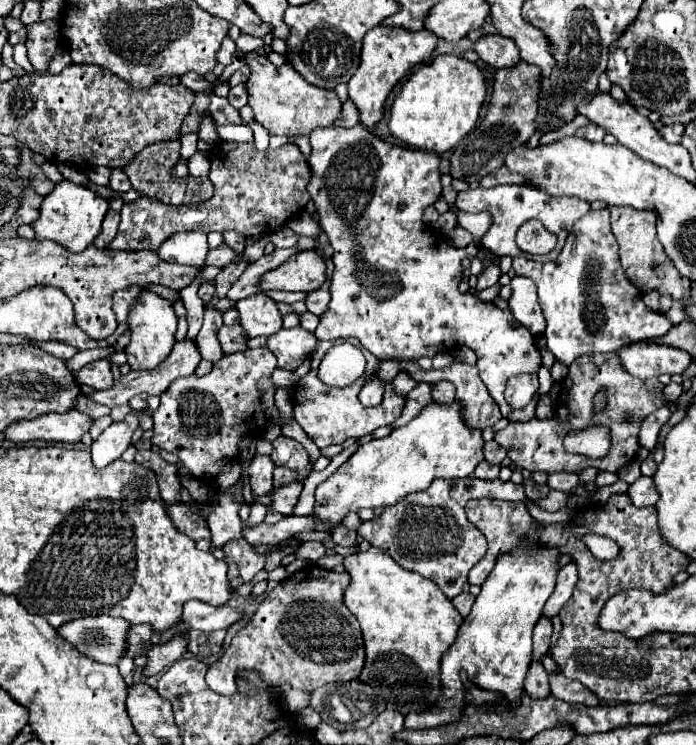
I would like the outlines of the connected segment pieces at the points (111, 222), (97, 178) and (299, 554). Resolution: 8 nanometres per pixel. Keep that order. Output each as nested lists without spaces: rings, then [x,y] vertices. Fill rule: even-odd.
[[[107,210],[107,214],[105,214],[105,220],[103,220],[103,230],[101,230],[101,234],[97,236],[97,240],[93,242],[97,248],[107,248],[107,244],[115,238],[115,234],[117,234],[117,226],[119,226],[119,212],[115,212],[115,210]]]
[[[99,166],[99,168],[93,168],[91,172],[89,172],[89,180],[91,182],[95,182],[95,184],[99,184],[99,186],[107,186],[109,184],[109,168],[105,168],[105,166]]]
[[[303,542],[303,544],[297,548],[295,558],[317,562],[323,554],[325,554],[325,548],[323,548],[323,544],[321,544],[321,542]]]

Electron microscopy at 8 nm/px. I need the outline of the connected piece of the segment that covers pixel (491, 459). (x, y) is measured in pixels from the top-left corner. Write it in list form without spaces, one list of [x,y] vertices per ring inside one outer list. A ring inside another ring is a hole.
[[[495,440],[485,442],[483,454],[485,454],[485,460],[487,460],[489,464],[501,464],[501,460],[505,458],[505,450],[503,450]]]

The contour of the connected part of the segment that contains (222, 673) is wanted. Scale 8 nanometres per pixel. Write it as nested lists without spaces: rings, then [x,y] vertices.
[[[309,564],[307,568],[299,570],[297,574],[289,576],[287,580],[279,582],[271,592],[265,594],[265,600],[259,604],[257,612],[253,614],[253,620],[235,634],[231,640],[231,646],[225,650],[225,654],[215,660],[209,666],[207,672],[207,684],[219,692],[229,694],[237,690],[235,684],[235,670],[237,668],[253,668],[261,674],[265,684],[269,686],[283,686],[289,684],[299,690],[317,690],[319,686],[325,686],[329,682],[351,682],[357,680],[357,676],[363,670],[365,664],[365,646],[361,638],[361,628],[357,618],[347,610],[343,604],[343,590],[349,586],[349,574],[347,572],[333,572],[325,570],[321,566]]]

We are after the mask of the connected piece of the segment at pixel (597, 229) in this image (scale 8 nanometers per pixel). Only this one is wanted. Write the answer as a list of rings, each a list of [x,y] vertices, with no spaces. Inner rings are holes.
[[[589,210],[567,236],[567,242],[555,262],[533,262],[525,256],[513,258],[513,270],[517,276],[531,278],[539,288],[539,304],[543,308],[543,316],[547,320],[545,340],[547,348],[553,352],[553,356],[563,362],[571,364],[575,358],[583,354],[595,354],[595,352],[617,352],[623,346],[631,342],[661,338],[673,326],[665,315],[649,312],[643,304],[643,294],[625,278],[625,272],[619,262],[619,246],[611,232],[609,224],[609,210]]]

